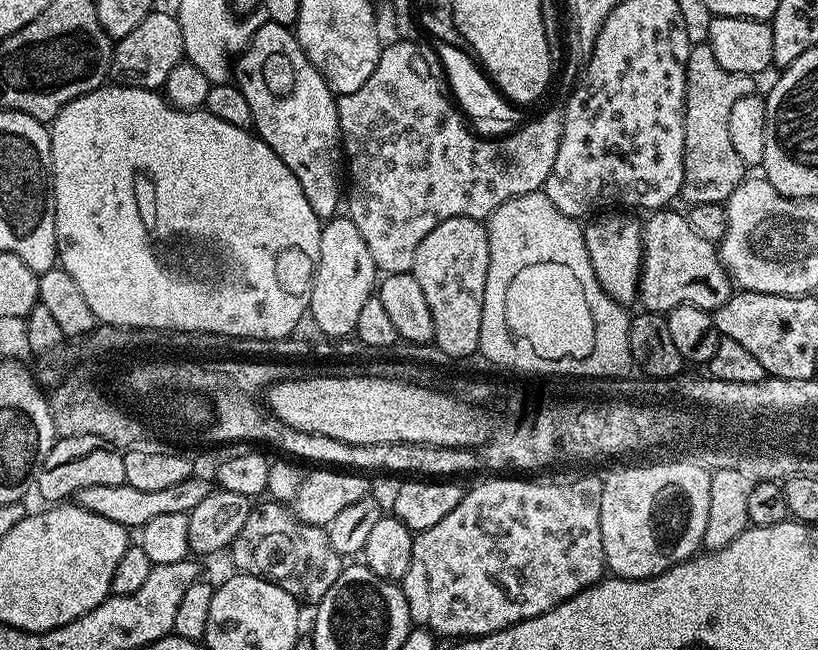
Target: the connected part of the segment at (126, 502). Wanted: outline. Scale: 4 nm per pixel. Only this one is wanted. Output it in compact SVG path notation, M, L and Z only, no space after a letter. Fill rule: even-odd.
M193 474L175 486L166 486L163 490L138 490L135 486L122 483L118 486L86 486L86 490L76 493L74 500L81 508L90 510L90 514L98 514L101 518L110 518L110 522L118 522L118 526L129 530L138 530L146 522L152 521L162 514L188 514L206 498L210 485L199 480Z

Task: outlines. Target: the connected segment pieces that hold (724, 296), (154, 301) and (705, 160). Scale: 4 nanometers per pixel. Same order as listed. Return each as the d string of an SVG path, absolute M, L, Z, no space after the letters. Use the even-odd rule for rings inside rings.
M656 210L652 216L642 224L640 237L644 247L644 257L640 263L640 290L639 303L643 311L667 314L683 304L698 306L702 310L715 313L734 294L734 285L728 273L724 271L724 264L720 261L717 245L713 241L702 238L690 226L687 215L681 212L668 212L672 210Z
M105 86L95 88L90 94L82 98L74 98L65 106L56 119L51 121L50 135L52 137L52 195L56 198L56 254L59 267L64 268L78 282L82 294L86 297L86 303L90 310L94 310L97 321L102 324L113 324L114 326L130 326L131 328L173 328L183 332L213 332L218 335L241 336L242 338L278 340L284 337L291 337L296 327L300 324L300 319L305 319L310 294L312 293L312 275L316 273L316 259L320 253L320 230L322 221L319 216L310 210L310 202L306 202L306 194L302 194L302 186L298 186L298 178L290 174L286 162L270 150L266 141L253 134L247 128L230 126L230 122L222 122L222 118L214 118L214 114L203 110L188 111L176 108L169 103L159 91L151 88L121 88L119 86Z
M693 43L689 47L684 107L684 177L679 195L681 201L685 200L685 205L724 204L746 178L746 165L742 158L738 158L734 142L730 142L730 109L734 107L734 102L738 102L738 98L753 95L757 91L756 83L753 77L746 74L722 70L722 66L718 66L718 58L714 58L714 50L710 50L708 43Z

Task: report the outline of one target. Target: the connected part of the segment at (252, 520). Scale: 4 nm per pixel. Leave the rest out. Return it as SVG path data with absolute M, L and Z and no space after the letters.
M267 503L253 507L238 538L234 538L230 549L232 564L236 567L233 569L246 576L262 576L295 600L319 602L326 590L338 582L342 557L330 546L327 531L321 525L304 524L283 503Z

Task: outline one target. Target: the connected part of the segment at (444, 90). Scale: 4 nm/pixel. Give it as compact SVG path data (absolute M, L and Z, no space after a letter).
M397 39L393 43L389 48L387 45L381 51L378 66L374 66L374 74L370 74L370 78L366 78L366 82L362 82L362 86L358 86L358 90L354 90L354 94L340 96L336 101L340 119L342 152L346 157L346 176L350 181L346 188L346 215L349 220L354 222L354 226L358 226L358 234L362 234L362 239L366 241L366 246L370 250L370 258L374 258L377 269L384 274L411 272L414 266L414 250L418 250L418 242L422 242L422 238L426 238L426 234L430 234L430 230L434 230L434 226L446 222L446 218L465 216L471 220L483 221L492 215L494 209L502 206L502 202L522 194L541 191L546 178L550 178L550 170L554 170L554 158L558 158L558 142L562 138L562 126L564 125L563 115L556 111L548 112L545 116L538 117L537 120L530 122L528 120L523 126L517 127L499 138L485 138L477 135L466 123L460 108L457 107L456 101L449 93L448 83L445 80L439 58L436 56L435 47L431 43L424 44L420 40L402 41Z

